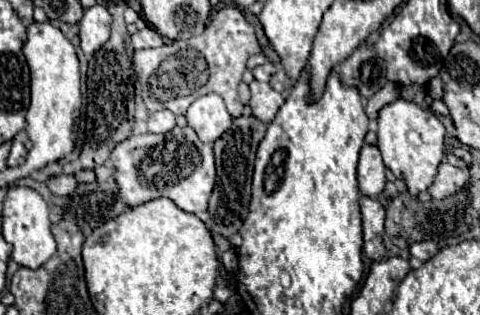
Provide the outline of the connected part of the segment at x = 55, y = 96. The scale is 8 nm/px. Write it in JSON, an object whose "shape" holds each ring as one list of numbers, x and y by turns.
{"shape":[[32,21,22,51,32,77,32,101,26,113,26,133,34,147,26,157,26,163,18,167,18,179,28,177,32,171,40,171,50,161,58,161,74,149,74,113,80,113,82,107,78,57,74,45,58,27,48,21]]}

